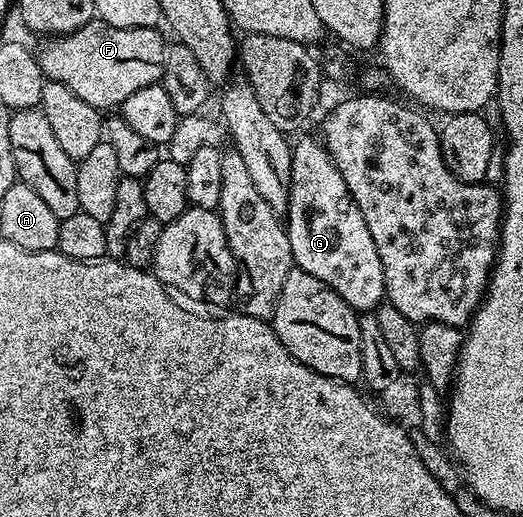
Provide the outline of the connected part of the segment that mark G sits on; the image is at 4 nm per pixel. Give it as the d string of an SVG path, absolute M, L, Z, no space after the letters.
M317 137L314 138L295 141L290 151L290 203L284 215L284 225L292 244L294 265L297 269L316 276L316 280L336 291L356 312L374 312L383 304L386 296L380 254L376 252L376 244L372 241L372 232L368 232L368 224L364 224L364 216L360 216L360 208L356 208L356 200L352 200L348 192L348 184L344 184L344 176L340 176L340 170L336 168L325 145Z

